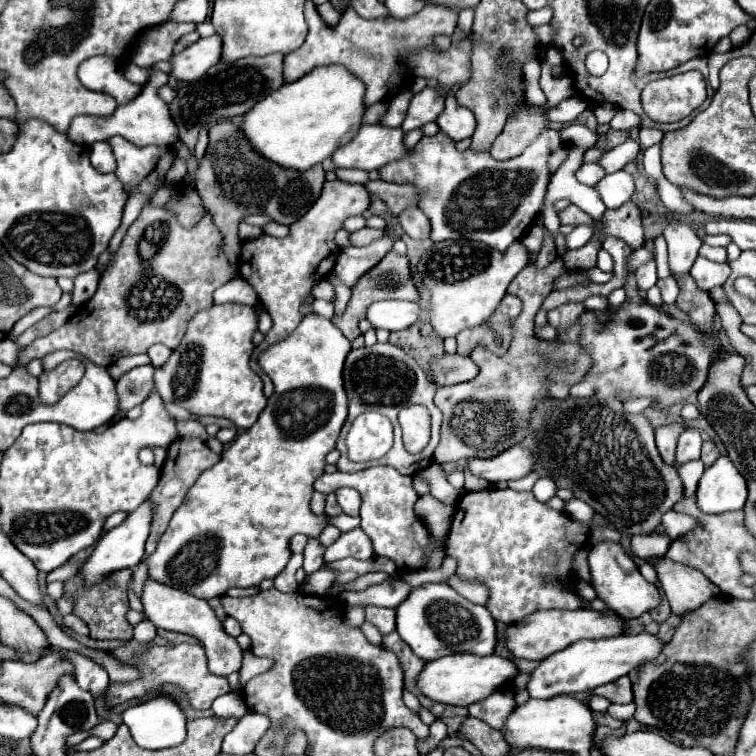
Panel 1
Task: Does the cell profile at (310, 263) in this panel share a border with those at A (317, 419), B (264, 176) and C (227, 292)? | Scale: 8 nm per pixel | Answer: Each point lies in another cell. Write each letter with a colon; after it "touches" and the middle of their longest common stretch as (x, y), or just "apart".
A: touches (288, 335)
B: touches (311, 206)
C: touches (251, 287)

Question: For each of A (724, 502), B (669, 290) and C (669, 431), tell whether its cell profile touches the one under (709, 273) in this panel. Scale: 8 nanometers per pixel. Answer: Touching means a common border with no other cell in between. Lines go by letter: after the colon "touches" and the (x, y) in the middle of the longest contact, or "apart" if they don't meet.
A: apart
B: apart
C: apart

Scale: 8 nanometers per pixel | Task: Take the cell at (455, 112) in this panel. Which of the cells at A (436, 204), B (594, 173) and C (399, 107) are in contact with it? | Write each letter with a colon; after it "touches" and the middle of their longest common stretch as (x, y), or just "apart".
A: touches (447, 135)
B: apart
C: apart

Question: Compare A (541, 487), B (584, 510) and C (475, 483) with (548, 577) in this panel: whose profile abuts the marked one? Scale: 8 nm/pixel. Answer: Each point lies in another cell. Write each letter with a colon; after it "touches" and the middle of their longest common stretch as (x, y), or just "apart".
A: touches (536, 498)
B: touches (578, 520)
C: touches (478, 490)

